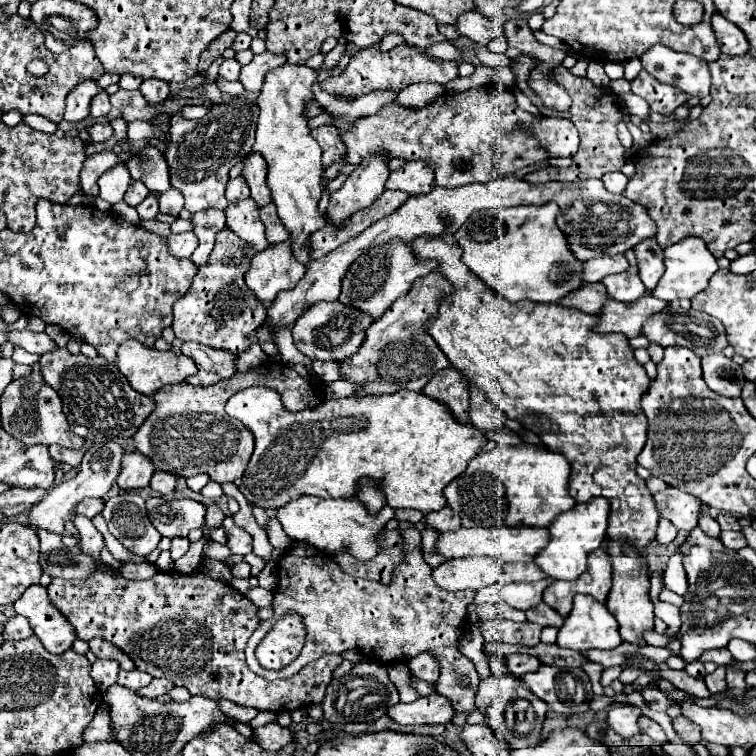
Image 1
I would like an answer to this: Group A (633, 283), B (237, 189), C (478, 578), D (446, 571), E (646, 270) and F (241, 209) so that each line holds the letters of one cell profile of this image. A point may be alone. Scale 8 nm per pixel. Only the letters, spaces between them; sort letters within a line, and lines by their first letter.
A
B
C D
E
F

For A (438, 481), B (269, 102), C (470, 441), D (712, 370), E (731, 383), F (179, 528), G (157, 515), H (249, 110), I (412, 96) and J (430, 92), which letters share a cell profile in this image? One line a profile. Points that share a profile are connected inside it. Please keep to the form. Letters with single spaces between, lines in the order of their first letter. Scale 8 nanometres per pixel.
A C
B
D E
F G
H
I J

